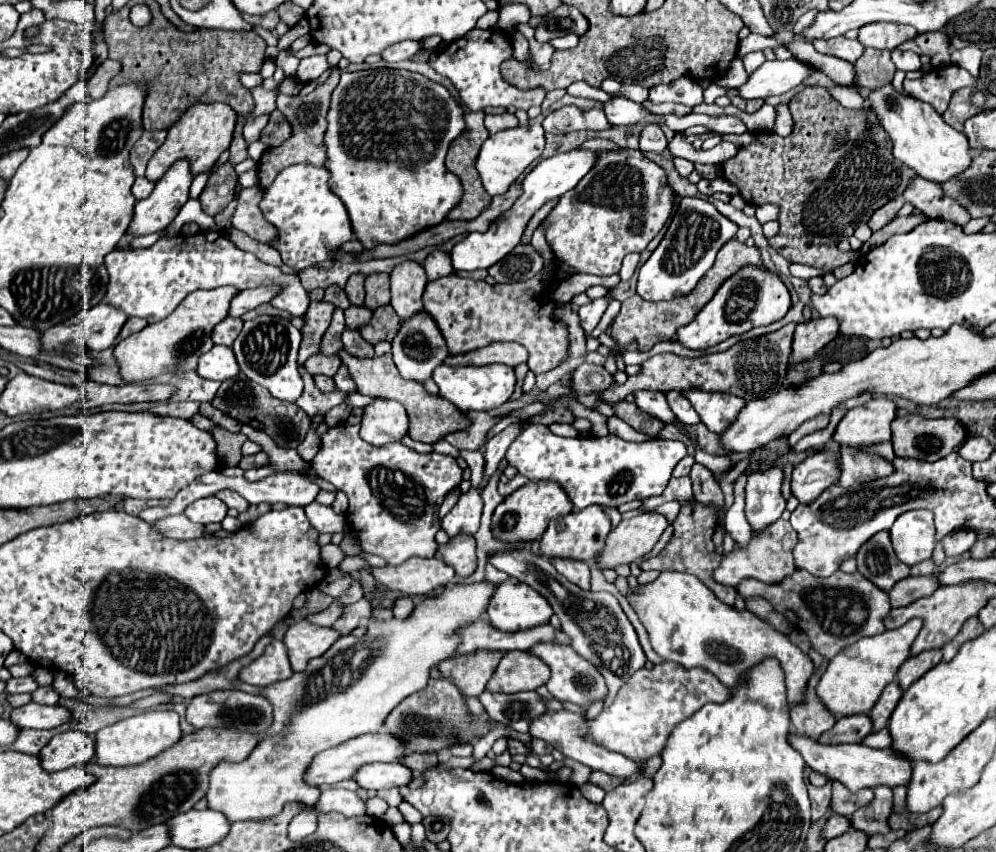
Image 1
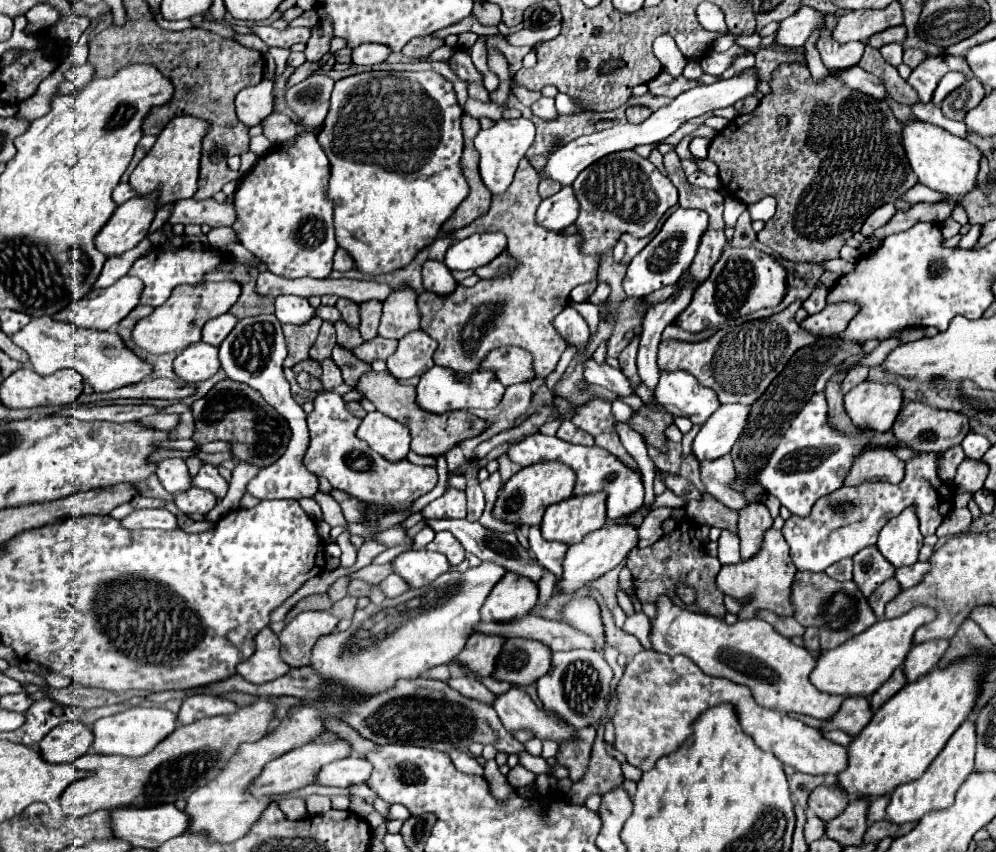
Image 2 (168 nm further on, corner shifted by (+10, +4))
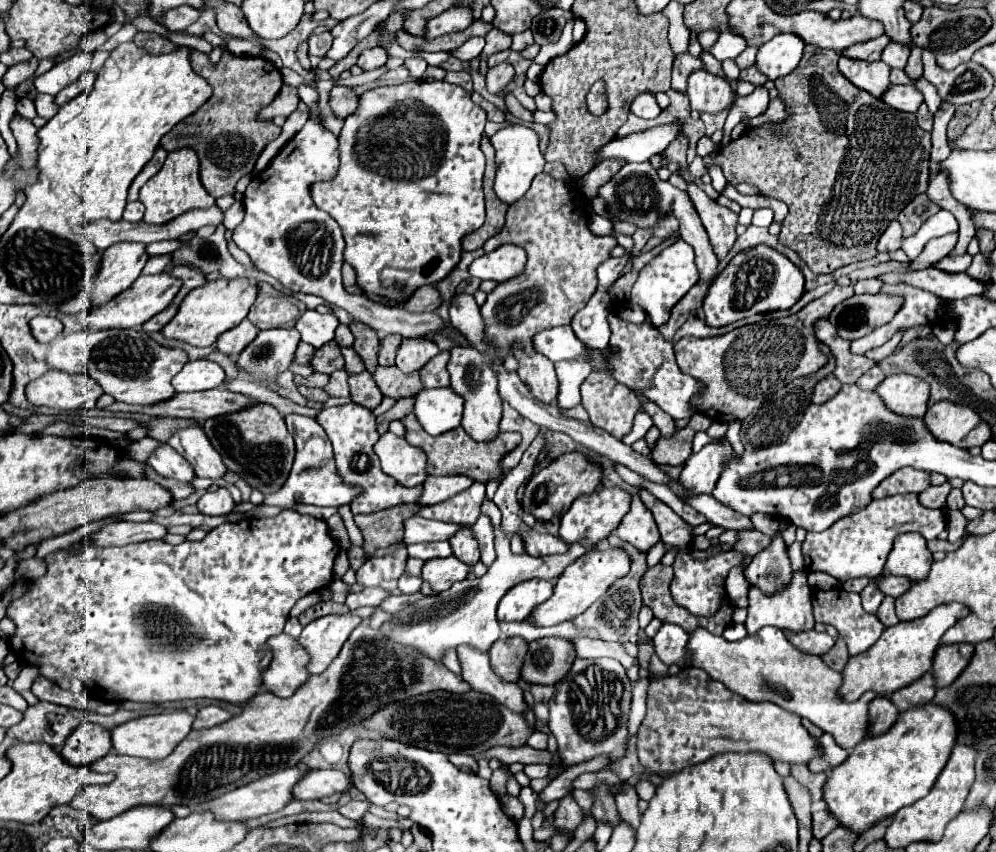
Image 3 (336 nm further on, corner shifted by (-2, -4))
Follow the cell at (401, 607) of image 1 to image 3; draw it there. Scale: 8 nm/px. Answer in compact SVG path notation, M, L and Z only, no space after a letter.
M402 574L400 580L398 580L398 588L400 588L402 594L414 594L414 592L420 590L420 586L422 586L422 578L420 576Z

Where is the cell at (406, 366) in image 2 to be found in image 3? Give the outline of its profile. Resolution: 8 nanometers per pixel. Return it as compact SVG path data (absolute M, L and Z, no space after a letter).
M440 352L420 370L420 378L424 382L424 388L446 388L446 386L450 386L450 376L446 370L448 358L450 358L448 352Z

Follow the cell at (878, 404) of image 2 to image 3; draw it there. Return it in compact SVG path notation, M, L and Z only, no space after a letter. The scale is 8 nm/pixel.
M900 372L888 376L876 392L884 400L884 404L902 416L924 416L928 410L930 388L918 376Z

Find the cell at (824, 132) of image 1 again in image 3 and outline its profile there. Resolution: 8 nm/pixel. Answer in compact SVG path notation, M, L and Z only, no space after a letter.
M806 46L804 48L804 54L802 54L802 60L800 64L796 66L796 70L780 80L776 80L776 88L780 92L780 98L784 98L788 102L788 108L792 110L792 116L788 118L786 122L786 128L782 132L782 136L776 136L772 132L770 126L762 126L762 128L750 128L748 132L744 132L740 138L732 140L730 144L722 146L718 150L716 156L706 156L704 158L704 166L710 168L710 164L716 164L722 168L728 184L732 186L738 186L740 182L748 182L748 184L754 184L758 186L758 190L768 196L768 198L776 198L776 200L782 200L788 204L790 212L782 224L782 232L780 232L780 240L798 252L798 256L810 266L812 272L816 274L828 274L828 272L834 272L836 268L842 268L846 264L852 264L852 262L858 262L858 260L868 260L868 258L874 258L876 256L876 244L878 244L878 238L882 236L884 228L888 228L888 224L892 220L898 218L900 210L906 208L906 204L920 192L926 192L928 188L928 180L930 180L930 172L928 172L928 160L930 160L930 132L922 130L918 124L916 124L916 116L914 114L908 114L908 112L900 112L900 110L894 110L890 108L888 104L884 104L882 100L870 96L868 92L856 88L850 80L846 80L840 70L838 70L838 54L832 52L832 50L822 50L822 48L816 48L816 46Z

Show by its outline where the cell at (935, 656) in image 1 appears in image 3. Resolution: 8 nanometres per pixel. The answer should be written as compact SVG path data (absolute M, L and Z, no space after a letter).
M942 644L934 656L936 688L952 684L968 666L974 654L974 644Z

